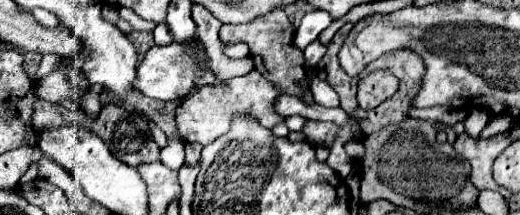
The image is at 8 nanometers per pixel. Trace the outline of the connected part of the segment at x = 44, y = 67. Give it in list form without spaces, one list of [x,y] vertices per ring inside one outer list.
[[[44,54],[42,62],[34,75],[31,75],[31,79],[41,79],[41,77],[45,77],[49,75],[54,69],[55,64],[62,59],[63,57],[59,54]]]

